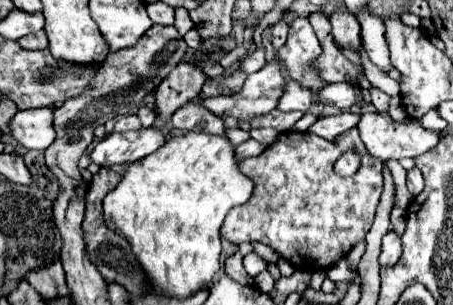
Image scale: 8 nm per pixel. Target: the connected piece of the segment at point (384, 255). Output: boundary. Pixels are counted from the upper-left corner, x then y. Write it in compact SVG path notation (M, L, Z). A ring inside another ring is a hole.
M389 231L385 237L383 237L383 247L381 247L381 257L379 257L379 265L381 267L391 267L399 261L399 255L401 255L401 241L399 237Z

